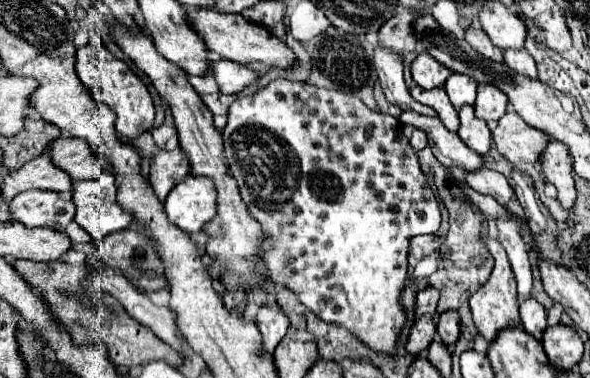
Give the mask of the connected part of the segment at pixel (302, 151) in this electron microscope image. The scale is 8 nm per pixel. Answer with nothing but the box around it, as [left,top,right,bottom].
[222,80,440,356]

